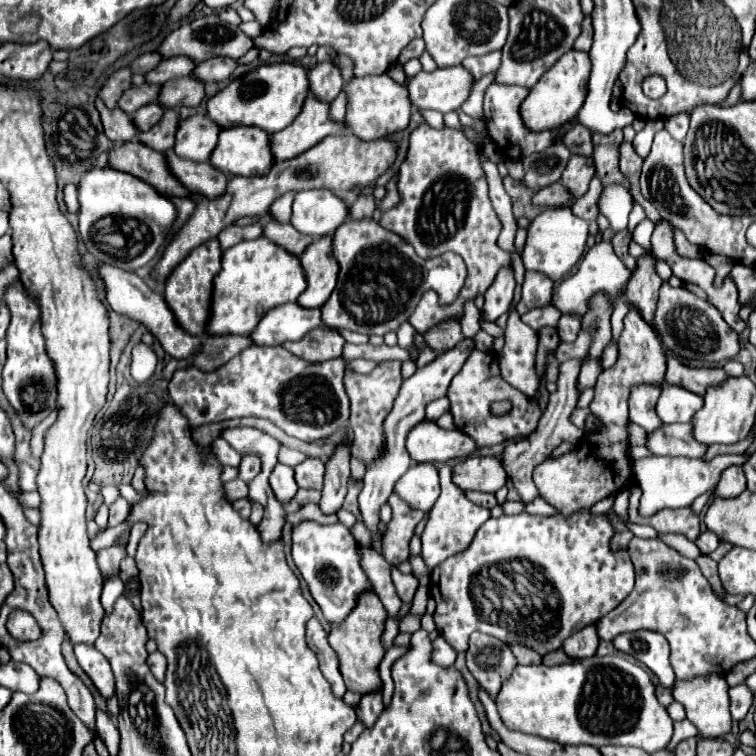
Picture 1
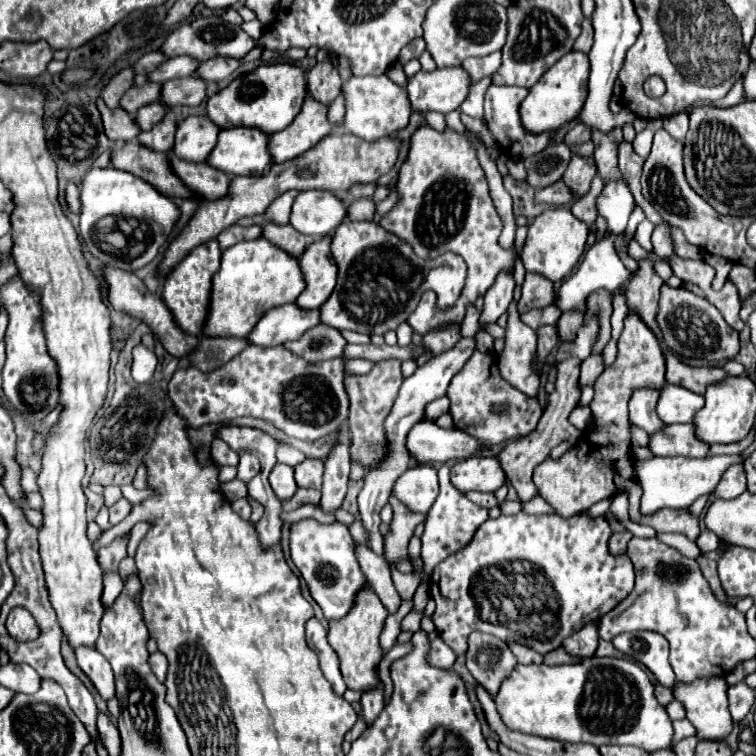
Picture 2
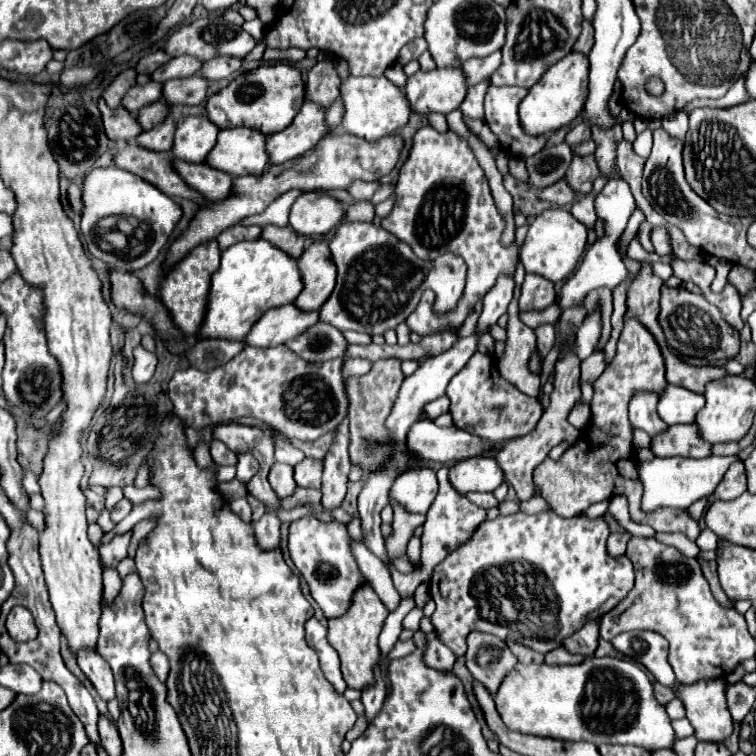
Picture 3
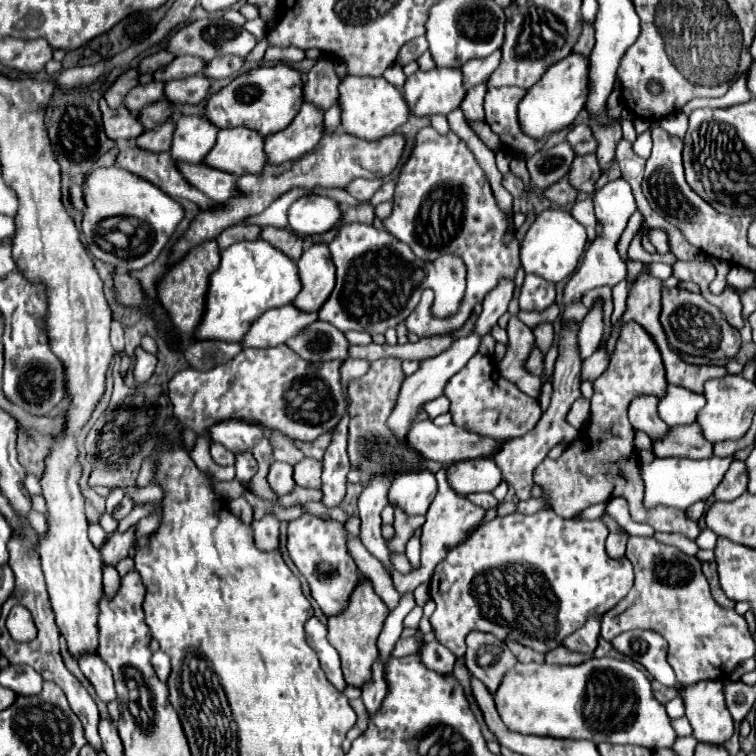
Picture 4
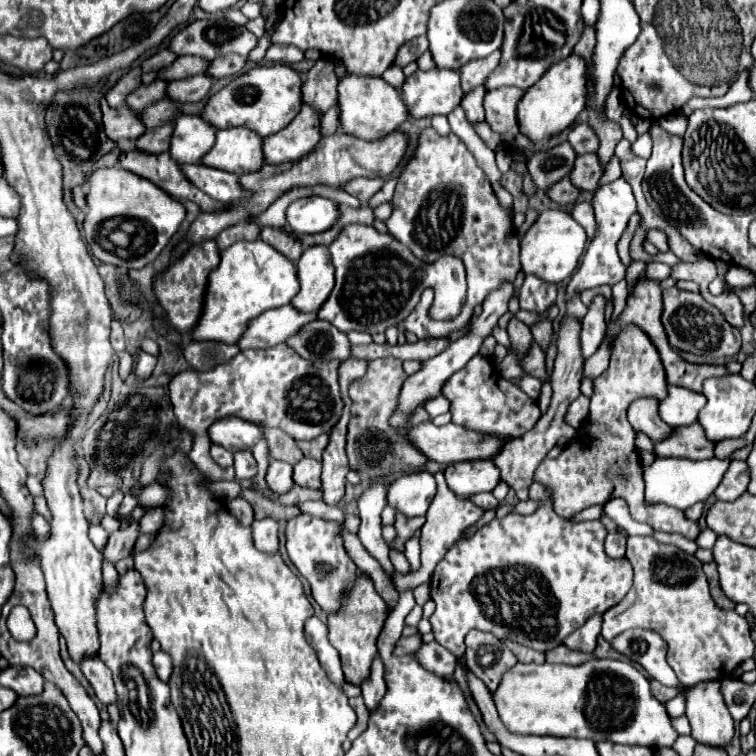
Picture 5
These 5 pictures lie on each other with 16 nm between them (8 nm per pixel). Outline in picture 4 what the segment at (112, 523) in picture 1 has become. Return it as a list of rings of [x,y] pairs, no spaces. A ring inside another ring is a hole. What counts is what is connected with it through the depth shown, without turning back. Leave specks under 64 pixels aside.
[[[124,496],[124,500],[120,502],[120,506],[118,506],[118,510],[116,510],[116,514],[114,514],[114,520],[120,522],[124,516],[128,516],[130,512],[132,512],[132,508],[136,506],[136,502],[130,498],[130,496]]]

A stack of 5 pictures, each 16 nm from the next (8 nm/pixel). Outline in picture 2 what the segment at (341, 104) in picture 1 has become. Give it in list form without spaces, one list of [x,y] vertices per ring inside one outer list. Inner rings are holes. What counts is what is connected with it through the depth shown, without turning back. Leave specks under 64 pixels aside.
[[[338,96],[328,108],[328,122],[338,126],[342,122],[342,118],[344,118],[344,100],[342,100],[342,96]]]

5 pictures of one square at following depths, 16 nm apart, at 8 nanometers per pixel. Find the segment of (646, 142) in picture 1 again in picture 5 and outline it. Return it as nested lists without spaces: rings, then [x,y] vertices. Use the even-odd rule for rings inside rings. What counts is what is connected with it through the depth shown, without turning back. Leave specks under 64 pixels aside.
[[[648,134],[638,136],[638,140],[632,144],[632,154],[648,160],[650,152],[652,152],[652,140],[650,140],[650,136],[648,136]]]

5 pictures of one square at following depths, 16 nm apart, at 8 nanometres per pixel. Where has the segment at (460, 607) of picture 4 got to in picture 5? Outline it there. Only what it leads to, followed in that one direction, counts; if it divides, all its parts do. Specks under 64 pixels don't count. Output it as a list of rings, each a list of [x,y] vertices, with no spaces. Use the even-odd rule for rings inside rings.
[[[532,482],[529,490],[529,498],[539,501],[540,506],[534,514],[530,516],[518,516],[518,514],[510,514],[510,516],[504,516],[504,518],[496,518],[492,520],[490,524],[482,526],[470,540],[458,540],[450,550],[448,554],[444,556],[444,560],[440,560],[440,564],[436,566],[434,574],[432,574],[432,600],[436,602],[436,610],[434,614],[430,616],[430,624],[432,624],[432,632],[434,632],[434,638],[438,644],[442,644],[444,648],[448,648],[452,654],[456,654],[458,658],[464,656],[464,636],[472,630],[472,628],[478,628],[478,630],[486,630],[486,632],[492,632],[496,638],[500,640],[512,640],[512,642],[518,642],[522,646],[528,646],[528,648],[534,648],[538,652],[548,652],[556,646],[560,646],[564,642],[564,638],[568,634],[572,634],[576,628],[580,628],[592,614],[604,614],[608,608],[616,606],[630,590],[632,586],[632,566],[626,558],[620,558],[620,560],[614,560],[614,558],[608,558],[604,554],[604,538],[606,538],[606,528],[594,520],[594,522],[570,522],[566,518],[560,517],[554,512],[552,505],[551,492],[547,490],[543,485],[538,482]]]

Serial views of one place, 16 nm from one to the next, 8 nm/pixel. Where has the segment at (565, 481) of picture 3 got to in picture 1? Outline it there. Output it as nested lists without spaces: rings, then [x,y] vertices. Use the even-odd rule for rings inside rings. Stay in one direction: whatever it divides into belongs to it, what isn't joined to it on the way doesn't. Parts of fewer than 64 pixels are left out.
[[[630,310],[624,318],[624,330],[618,340],[618,360],[612,368],[604,370],[594,386],[594,400],[590,410],[600,420],[596,432],[586,432],[576,450],[552,460],[544,460],[534,468],[534,484],[540,496],[552,504],[558,514],[572,516],[578,510],[590,508],[598,500],[618,494],[622,490],[630,492],[630,520],[640,522],[640,486],[634,482],[632,458],[628,452],[628,396],[636,384],[664,384],[666,356],[656,332],[642,320],[636,310]],[[690,508],[660,510],[648,518],[648,526],[652,526],[656,532],[680,532],[690,540],[696,540],[700,534],[700,520]]]

